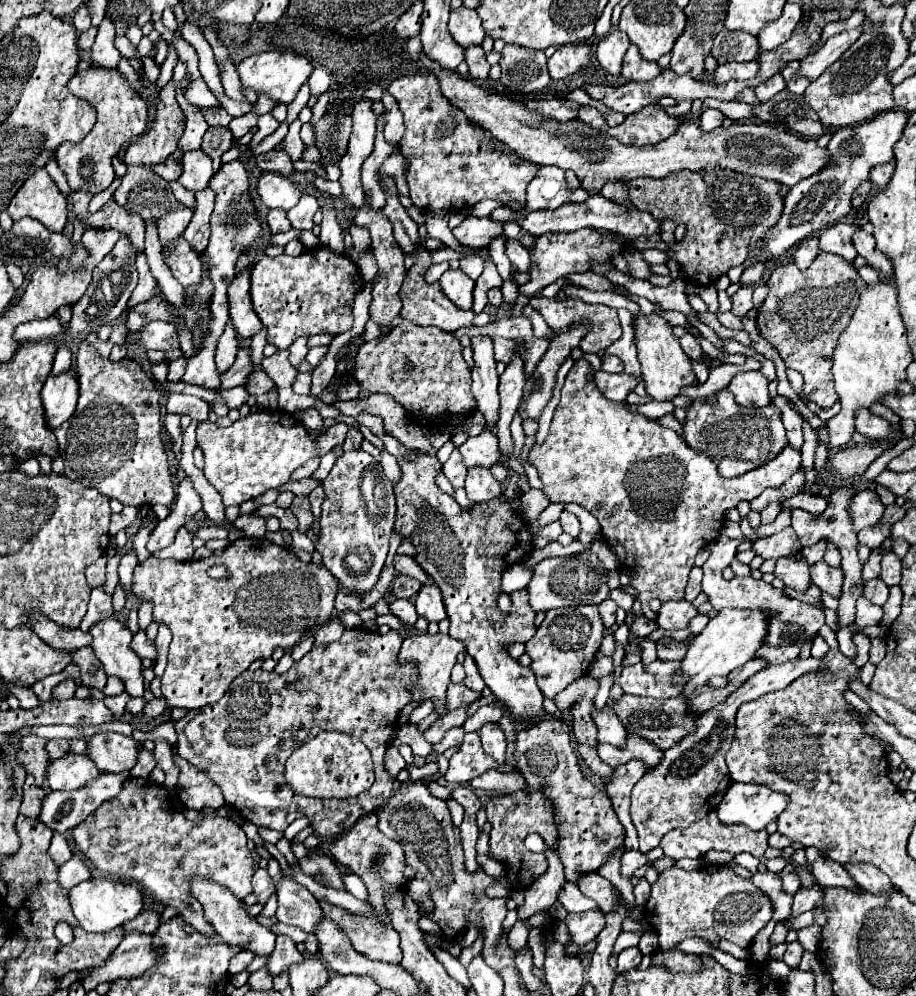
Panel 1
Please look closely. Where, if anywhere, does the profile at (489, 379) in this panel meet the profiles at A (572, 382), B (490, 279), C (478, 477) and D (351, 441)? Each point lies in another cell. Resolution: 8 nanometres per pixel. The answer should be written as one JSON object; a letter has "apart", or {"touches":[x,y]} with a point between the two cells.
{"A":"apart","B":"apart","C":"apart","D":"apart"}

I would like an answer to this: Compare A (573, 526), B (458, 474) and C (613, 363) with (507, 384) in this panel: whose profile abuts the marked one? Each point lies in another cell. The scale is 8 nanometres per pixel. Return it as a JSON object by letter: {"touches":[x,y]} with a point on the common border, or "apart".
{"A":"apart","B":"apart","C":"apart"}

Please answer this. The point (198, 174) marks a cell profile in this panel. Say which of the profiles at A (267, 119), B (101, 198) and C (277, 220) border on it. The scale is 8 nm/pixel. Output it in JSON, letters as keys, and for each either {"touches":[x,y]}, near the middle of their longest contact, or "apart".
{"A":"apart","B":"apart","C":"apart"}

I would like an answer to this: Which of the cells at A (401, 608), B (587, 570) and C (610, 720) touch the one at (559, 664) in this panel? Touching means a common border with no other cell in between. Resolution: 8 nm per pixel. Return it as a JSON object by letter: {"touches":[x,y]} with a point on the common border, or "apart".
{"A":"apart","B":{"touches":[572,605]},"C":"apart"}

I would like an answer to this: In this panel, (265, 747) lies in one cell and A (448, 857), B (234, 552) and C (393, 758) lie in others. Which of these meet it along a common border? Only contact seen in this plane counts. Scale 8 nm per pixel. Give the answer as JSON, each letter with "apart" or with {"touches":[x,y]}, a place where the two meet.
{"A":{"touches":[386,799]},"B":{"touches":[221,696]},"C":{"touches":[384,764]}}

